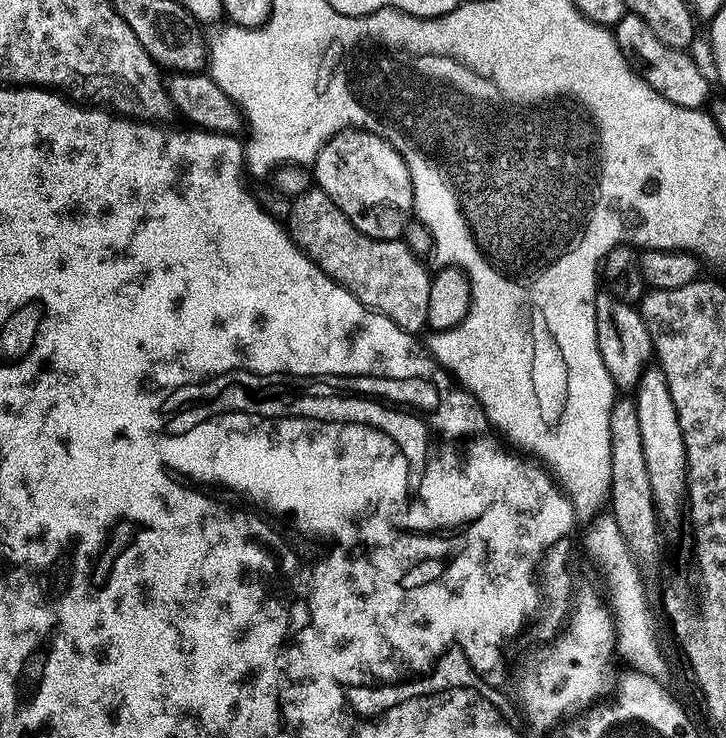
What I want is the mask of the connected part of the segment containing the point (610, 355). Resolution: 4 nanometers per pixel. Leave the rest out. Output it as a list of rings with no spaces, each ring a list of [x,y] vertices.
[[[607,292],[597,293],[592,305],[595,310],[595,338],[606,372],[610,374],[617,391],[633,391],[639,385],[654,354],[648,327],[631,303],[614,299]]]

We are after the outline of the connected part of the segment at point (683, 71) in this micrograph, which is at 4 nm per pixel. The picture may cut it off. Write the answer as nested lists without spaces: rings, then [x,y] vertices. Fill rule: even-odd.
[[[631,14],[624,15],[614,25],[614,35],[616,44],[620,47],[625,59],[651,88],[658,90],[658,94],[662,94],[662,98],[683,108],[703,109],[705,107],[704,98],[708,94],[710,80],[709,77],[698,72],[697,66],[687,51],[666,46],[666,42],[662,42],[658,34],[654,34],[654,30],[646,26],[642,17]]]

